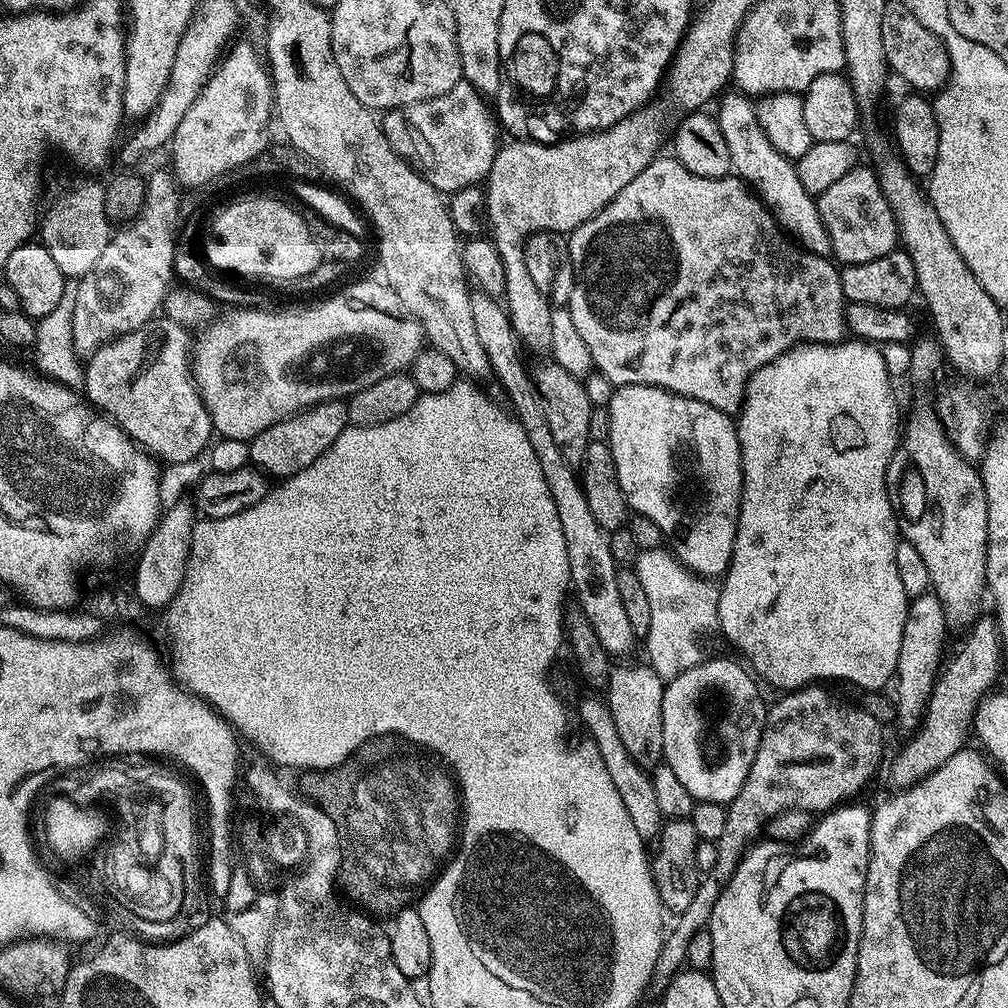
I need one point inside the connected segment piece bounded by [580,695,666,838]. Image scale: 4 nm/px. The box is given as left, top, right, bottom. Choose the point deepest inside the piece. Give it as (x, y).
(634, 783)

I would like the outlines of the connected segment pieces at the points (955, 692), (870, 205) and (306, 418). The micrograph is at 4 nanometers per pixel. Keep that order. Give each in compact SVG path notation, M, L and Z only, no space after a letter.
M991 615L983 616L971 621L969 628L972 629L964 645L953 654L948 665L945 663L939 669L932 693L928 696L928 705L924 707L922 723L919 725L921 728L917 730L916 737L892 760L892 780L897 789L909 788L942 766L942 762L954 758L954 754L967 741L964 739L970 736L970 723L976 707L993 687L991 684L1000 672L1002 654L999 626Z
M858 166L850 170L850 174L834 182L834 186L815 197L815 201L830 234L835 259L841 265L874 262L874 258L882 258L882 254L890 254L897 247L896 219L884 197L884 186L872 168Z
M327 400L296 413L289 420L283 420L281 424L262 430L262 434L258 434L248 444L248 459L269 477L297 476L299 472L306 470L306 466L310 466L310 462L326 454L326 450L334 446L338 434L342 434L342 430L347 427L349 427L347 403L344 400Z

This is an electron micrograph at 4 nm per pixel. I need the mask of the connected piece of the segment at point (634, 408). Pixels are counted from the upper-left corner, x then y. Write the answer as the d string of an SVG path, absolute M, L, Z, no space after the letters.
M626 384L617 387L612 393L607 408L609 410L610 432L606 441L616 459L618 470L618 482L622 486L624 496L628 500L628 507L635 515L648 516L658 530L664 532L665 537L673 536L670 551L673 556L689 572L703 578L720 578L728 570L728 564L732 560L734 550L734 538L738 526L738 514L740 513L740 499L742 498L742 486L744 475L742 474L742 458L740 457L740 443L733 417L727 416L722 410L714 410L714 406L706 406L706 402L696 402L685 396L676 396L665 388L651 388L650 386L638 386L637 384Z

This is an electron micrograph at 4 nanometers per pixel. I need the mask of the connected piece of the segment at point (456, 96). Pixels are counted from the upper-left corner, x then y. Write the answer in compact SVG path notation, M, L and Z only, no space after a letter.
M462 78L454 90L438 94L438 98L407 104L404 108L387 109L382 116L382 127L393 150L421 178L430 182L437 192L451 194L487 181L495 160L498 124L484 104L485 99L476 88Z

